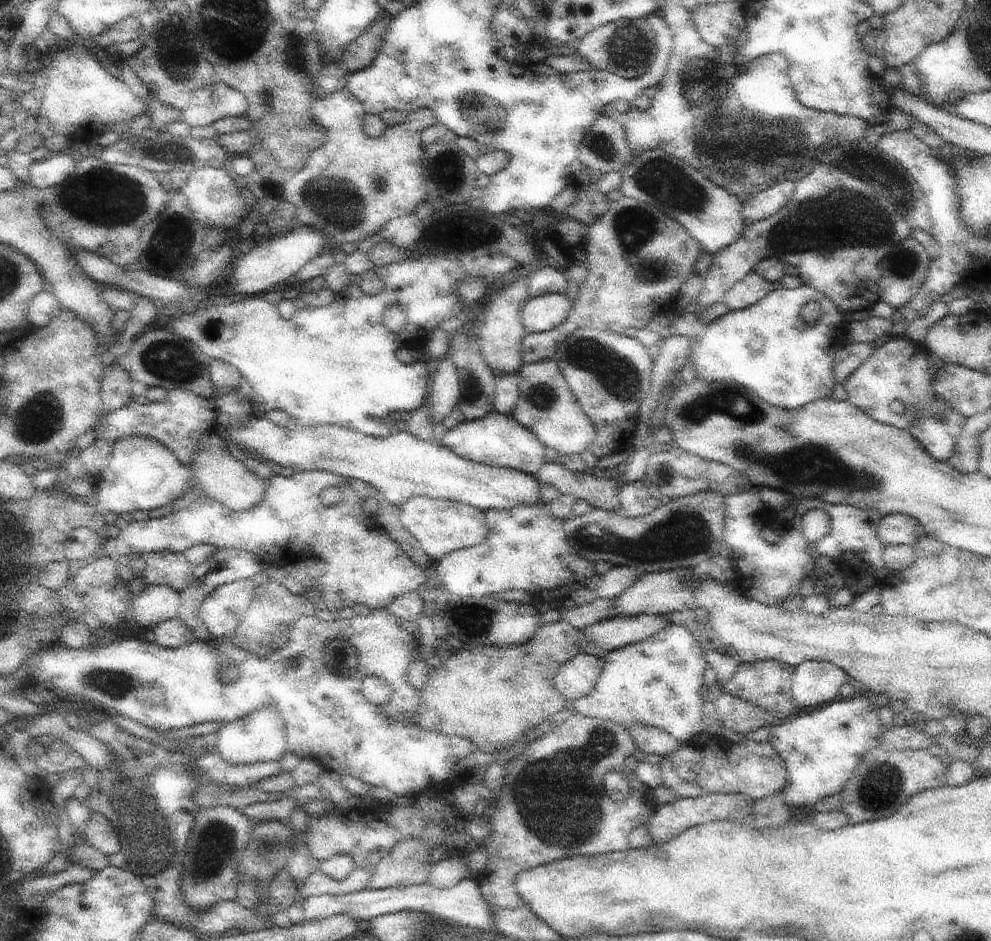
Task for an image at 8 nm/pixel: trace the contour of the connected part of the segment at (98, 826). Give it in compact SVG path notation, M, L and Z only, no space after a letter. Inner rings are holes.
M93 813L89 822L86 823L83 838L107 857L121 850L120 841L115 835L112 825L100 813Z

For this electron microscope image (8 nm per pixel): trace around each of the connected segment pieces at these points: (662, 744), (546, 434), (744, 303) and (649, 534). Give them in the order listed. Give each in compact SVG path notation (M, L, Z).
M633 724L629 729L637 748L646 753L671 755L682 743L665 730L650 725Z
M554 356L523 364L519 377L519 397L512 414L515 419L524 428L531 430L547 448L562 454L585 452L595 440L596 429L578 404L566 377L561 373L557 358Z
M756 271L749 272L728 290L724 297L724 303L728 305L731 311L750 308L773 290L770 283Z
M712 491L662 500L657 508L638 518L624 518L618 512L594 509L585 515L565 520L569 546L588 560L606 561L611 565L639 570L639 574L674 571L698 566L704 560L714 561L724 544L726 499Z

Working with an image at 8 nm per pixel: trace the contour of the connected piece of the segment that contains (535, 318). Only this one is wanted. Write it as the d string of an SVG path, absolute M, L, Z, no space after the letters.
M565 293L530 298L523 310L523 327L527 333L545 333L564 324L572 312L573 301Z

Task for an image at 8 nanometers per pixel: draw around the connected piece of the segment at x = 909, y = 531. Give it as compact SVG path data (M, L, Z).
M890 513L880 519L877 533L880 542L890 545L915 545L926 532L925 528L906 513Z

